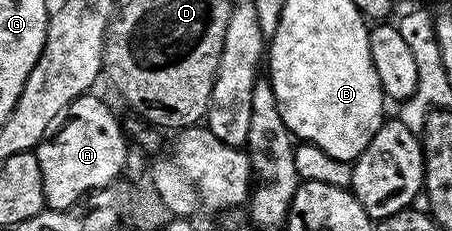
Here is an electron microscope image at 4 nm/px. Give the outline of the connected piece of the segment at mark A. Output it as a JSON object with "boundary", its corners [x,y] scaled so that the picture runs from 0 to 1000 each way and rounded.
{"boundary":[[[206,403],[177,411],[153,459],[142,528],[77,641],[86,749],[95,766],[102,900],[148,909],[168,896],[199,835],[250,792],[265,762],[259,753],[279,736],[277,619],[281,584],[257,489],[228,433],[212,429]]]}

